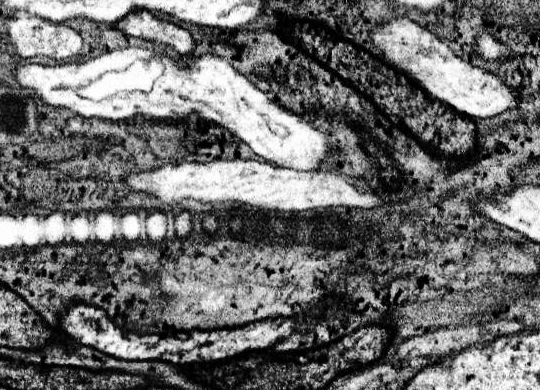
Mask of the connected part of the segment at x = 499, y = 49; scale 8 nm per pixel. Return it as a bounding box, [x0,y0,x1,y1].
[477,32,509,62]

